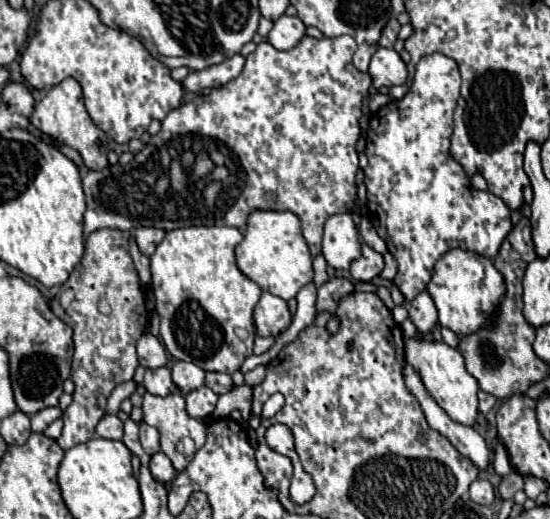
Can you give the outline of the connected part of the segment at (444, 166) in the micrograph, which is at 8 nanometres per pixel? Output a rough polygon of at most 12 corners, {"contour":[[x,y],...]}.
{"contour":[[425,55],[369,119],[365,187],[411,303],[493,259],[507,205],[449,153],[461,77]]}

